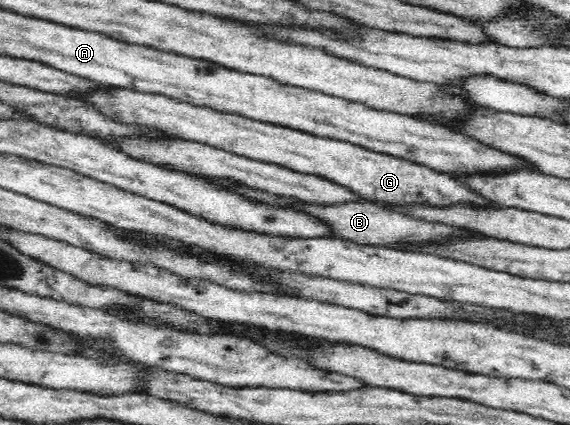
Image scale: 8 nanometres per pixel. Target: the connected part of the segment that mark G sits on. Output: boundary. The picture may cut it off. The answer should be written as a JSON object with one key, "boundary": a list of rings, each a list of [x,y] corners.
{"boundary":[[[119,89],[116,91],[97,91],[97,94],[83,95],[77,97],[84,99],[85,102],[93,104],[97,110],[101,110],[105,115],[113,116],[113,119],[123,120],[123,122],[138,123],[141,126],[160,128],[187,141],[192,140],[201,144],[206,144],[218,149],[229,151],[230,153],[256,159],[263,162],[275,163],[278,166],[297,171],[302,174],[317,175],[338,186],[350,191],[351,194],[358,195],[362,199],[376,202],[381,206],[389,207],[434,207],[435,209],[449,209],[449,207],[489,207],[499,210],[503,205],[493,200],[485,198],[481,192],[471,186],[459,182],[455,176],[432,170],[430,167],[407,161],[406,159],[394,158],[391,155],[379,154],[375,151],[365,150],[363,147],[355,146],[337,139],[321,138],[310,135],[304,131],[294,130],[283,126],[275,126],[237,114],[223,113],[206,107],[181,103],[171,99],[166,95],[143,93],[131,89]]]}

